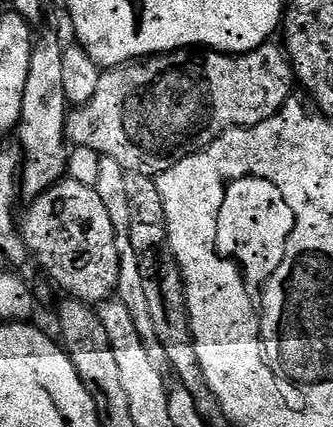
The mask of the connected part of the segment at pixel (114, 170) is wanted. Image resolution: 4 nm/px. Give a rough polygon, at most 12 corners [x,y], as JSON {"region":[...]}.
{"region":[[99,160],[97,195],[105,202],[119,252],[118,300],[129,307],[149,359],[167,365],[153,331],[137,255],[129,239],[126,170]]}

